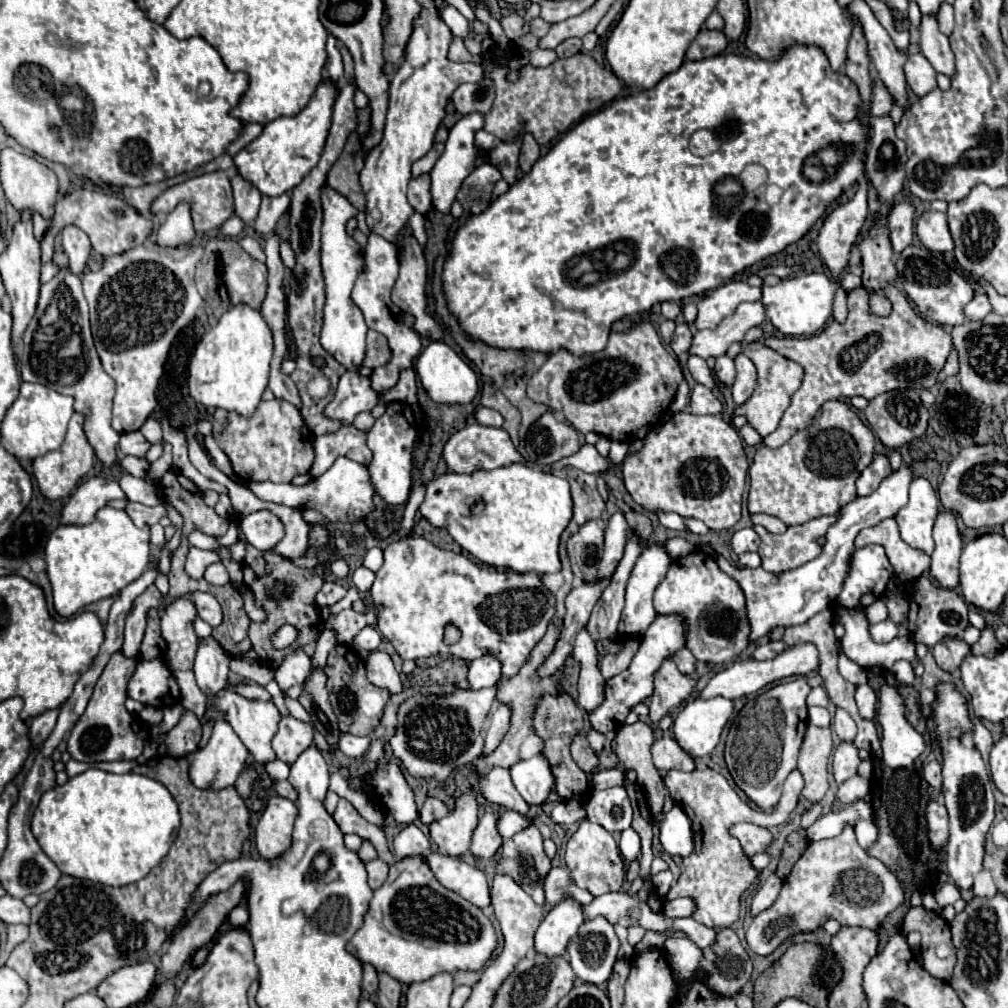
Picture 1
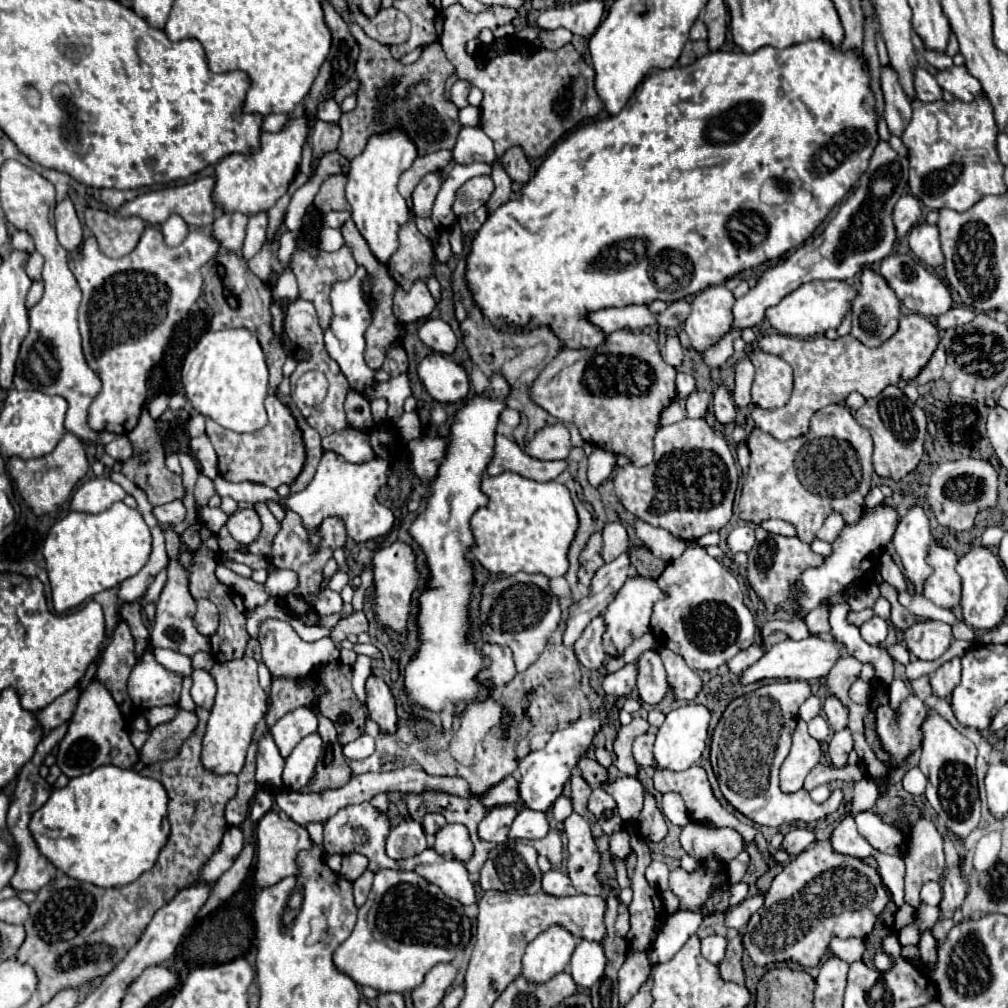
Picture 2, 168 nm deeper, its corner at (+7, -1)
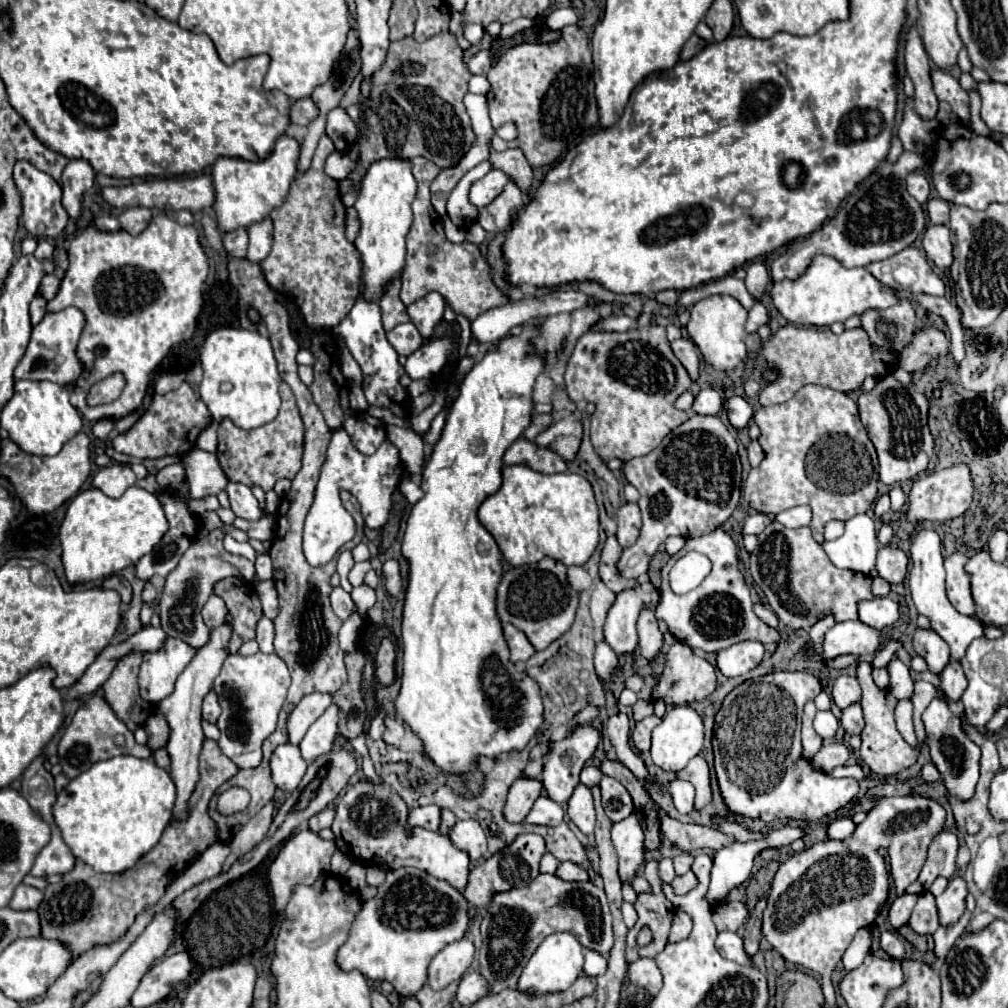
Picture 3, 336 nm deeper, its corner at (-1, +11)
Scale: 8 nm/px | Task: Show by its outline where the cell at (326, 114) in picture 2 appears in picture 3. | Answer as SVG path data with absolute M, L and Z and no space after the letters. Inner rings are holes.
M337 107L327 115L327 131L325 133L331 137L331 141L339 153L347 153L351 149L351 145L355 143L357 125L349 119L345 109Z

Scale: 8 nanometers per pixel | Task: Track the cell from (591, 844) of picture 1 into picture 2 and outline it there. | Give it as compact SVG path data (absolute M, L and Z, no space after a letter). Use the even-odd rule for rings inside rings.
M573 813L565 819L565 833L567 833L567 875L577 893L587 895L601 895L601 881L599 881L599 865L601 855L591 835L589 823Z

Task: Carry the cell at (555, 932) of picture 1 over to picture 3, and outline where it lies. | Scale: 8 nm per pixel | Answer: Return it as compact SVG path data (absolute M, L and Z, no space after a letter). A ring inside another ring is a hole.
M555 933L555 935L549 935L533 953L533 957L527 961L515 989L527 995L557 993L557 991L569 989L581 973L583 973L583 947L579 945L577 937L571 933Z

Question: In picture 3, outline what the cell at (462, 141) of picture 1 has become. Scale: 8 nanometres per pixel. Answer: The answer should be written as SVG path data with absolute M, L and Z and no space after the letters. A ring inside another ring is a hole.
M483 161L477 167L473 167L461 181L459 185L453 189L449 201L447 201L447 215L449 219L463 231L467 231L479 217L479 209L475 205L471 205L469 201L469 189L475 181L479 181L481 177L485 177L491 171L491 163Z

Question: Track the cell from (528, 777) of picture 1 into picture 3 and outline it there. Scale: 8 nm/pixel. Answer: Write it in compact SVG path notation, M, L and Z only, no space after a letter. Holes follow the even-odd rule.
M581 725L581 727L575 727L573 733L569 737L565 737L563 741L557 741L557 743L551 743L551 751L545 755L545 765L543 765L543 787L547 791L547 795L563 805L571 799L571 793L573 789L579 785L579 773L585 765L585 761L595 753L597 749L597 743L599 743L601 735L597 733L595 727L591 725Z

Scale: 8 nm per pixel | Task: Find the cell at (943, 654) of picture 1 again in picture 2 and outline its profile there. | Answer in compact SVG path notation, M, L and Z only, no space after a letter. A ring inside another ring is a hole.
M953 657L951 661L943 663L933 675L931 675L931 687L937 697L947 697L961 677L961 659Z

